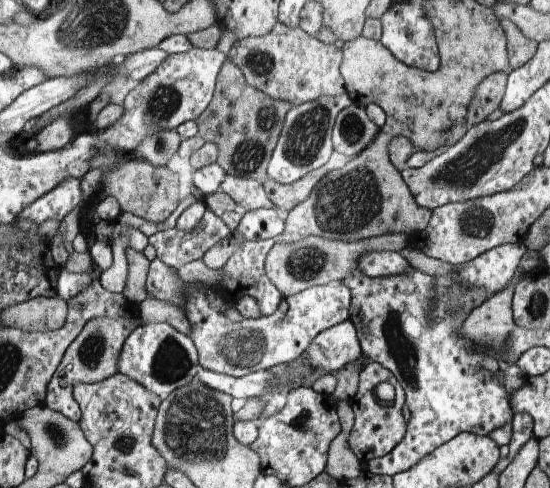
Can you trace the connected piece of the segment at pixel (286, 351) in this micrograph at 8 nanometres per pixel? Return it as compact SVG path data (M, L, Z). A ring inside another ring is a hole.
M178 270L174 271L183 289L183 311L191 327L190 339L198 349L198 361L204 370L241 378L281 363L295 362L321 331L338 326L350 318L354 298L351 289L343 283L330 282L289 295L279 303L274 315L262 316L257 320L245 318L233 323L223 315L227 305L221 297L215 298L211 291L203 291L202 285L197 282L185 283Z

